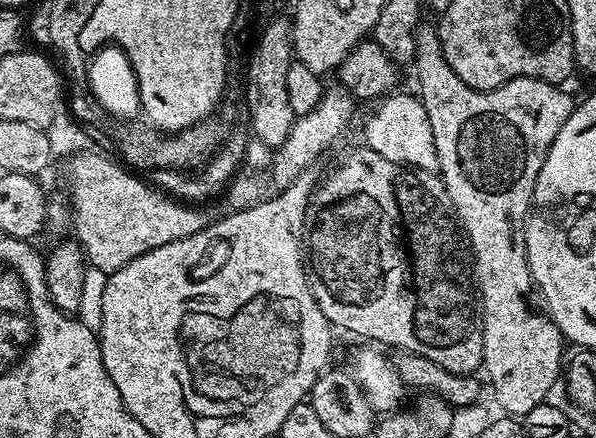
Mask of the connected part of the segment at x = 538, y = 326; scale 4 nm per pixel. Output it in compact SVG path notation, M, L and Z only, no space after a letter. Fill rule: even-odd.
M427 23L421 24L416 32L416 59L414 68L416 68L416 85L420 101L426 107L426 115L430 115L430 127L434 130L434 147L438 151L438 163L440 164L438 176L444 182L446 191L450 195L450 203L456 212L456 220L459 221L461 230L467 240L470 250L471 260L474 262L474 289L478 294L478 312L481 316L480 322L484 330L482 331L482 347L484 348L483 372L488 372L488 381L492 384L492 393L496 396L496 401L501 405L505 414L511 415L517 419L523 418L525 413L534 411L534 407L545 404L546 393L554 383L561 380L562 360L565 358L566 342L564 336L560 333L560 328L552 322L552 318L543 312L531 313L528 310L528 301L524 296L528 292L533 292L534 286L530 267L526 259L526 239L524 238L524 222L528 219L528 211L532 207L532 196L534 195L534 183L538 179L538 171L542 171L542 163L546 163L546 155L558 135L562 131L562 123L570 119L574 108L574 100L570 94L560 85L551 85L548 81L534 79L533 77L516 77L513 81L508 81L496 89L472 89L446 63L446 59L440 50L440 39L435 28L432 29Z

